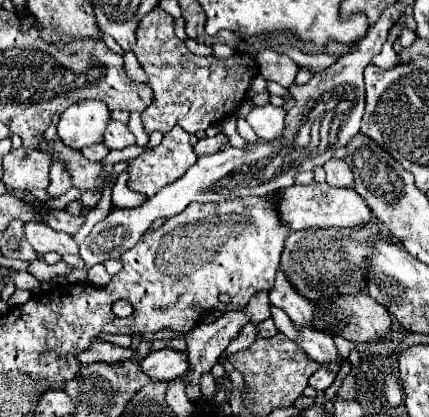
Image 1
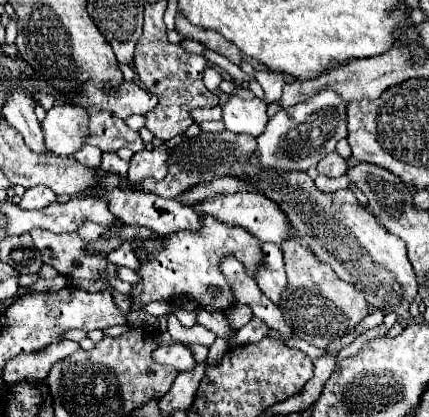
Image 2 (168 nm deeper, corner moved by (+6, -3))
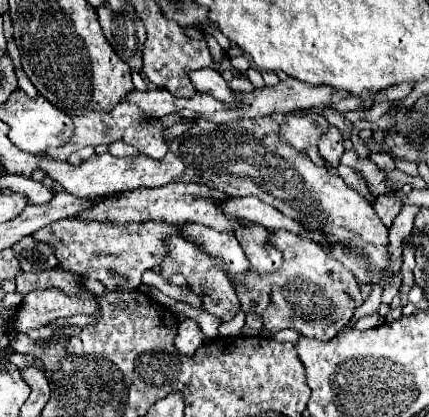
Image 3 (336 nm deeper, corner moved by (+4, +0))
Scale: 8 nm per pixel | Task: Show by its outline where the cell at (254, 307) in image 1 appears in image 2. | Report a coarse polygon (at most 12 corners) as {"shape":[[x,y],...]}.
{"shape":[[235,304],[225,310],[231,328],[239,330],[253,318],[251,308]]}

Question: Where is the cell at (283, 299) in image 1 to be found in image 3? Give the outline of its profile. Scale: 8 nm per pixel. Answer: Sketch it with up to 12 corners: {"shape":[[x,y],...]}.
{"shape":[[261,225],[235,235],[259,275],[279,271],[283,255]]}

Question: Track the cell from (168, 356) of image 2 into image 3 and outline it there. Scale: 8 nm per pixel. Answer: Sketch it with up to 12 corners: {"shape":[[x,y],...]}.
{"shape":[[195,321],[179,323],[175,349],[195,355],[203,345],[203,333]]}

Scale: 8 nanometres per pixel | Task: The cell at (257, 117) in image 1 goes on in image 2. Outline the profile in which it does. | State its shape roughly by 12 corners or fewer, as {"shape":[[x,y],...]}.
{"shape":[[233,94],[221,100],[229,132],[261,136],[269,116],[263,100]]}

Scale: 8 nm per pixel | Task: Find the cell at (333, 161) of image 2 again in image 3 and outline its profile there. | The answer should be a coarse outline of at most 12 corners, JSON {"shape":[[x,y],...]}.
{"shape":[[331,127],[323,141],[319,153],[329,165],[337,165],[343,149],[341,133]]}

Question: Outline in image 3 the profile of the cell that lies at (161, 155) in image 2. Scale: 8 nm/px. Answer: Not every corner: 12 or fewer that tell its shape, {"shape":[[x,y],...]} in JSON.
{"shape":[[111,143],[109,153],[115,157],[137,157],[131,145]]}

